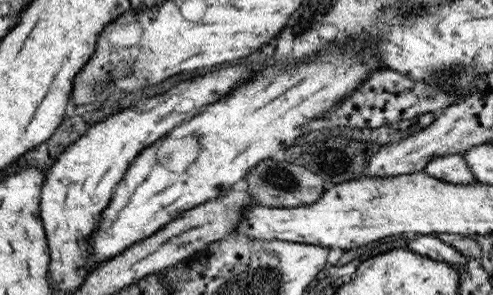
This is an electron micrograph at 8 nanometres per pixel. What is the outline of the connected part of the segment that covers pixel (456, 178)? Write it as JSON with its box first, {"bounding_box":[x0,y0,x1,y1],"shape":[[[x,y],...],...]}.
{"bounding_box":[423,155,476,184],"shape":[[[445,155],[431,160],[423,169],[425,174],[449,184],[469,184],[476,182],[476,176],[467,168],[463,155]]]}

